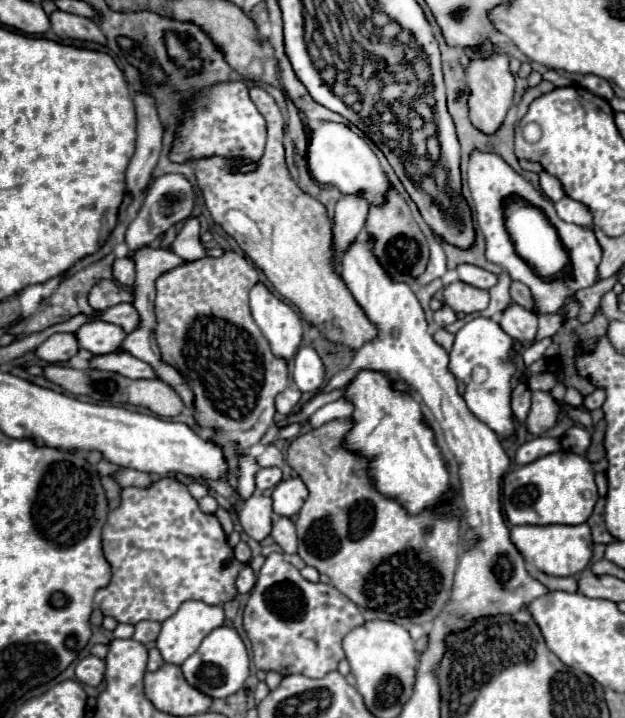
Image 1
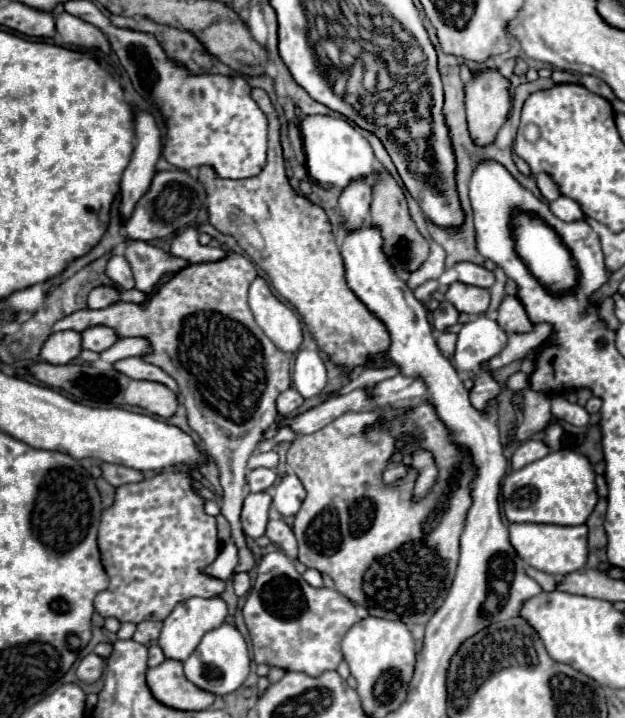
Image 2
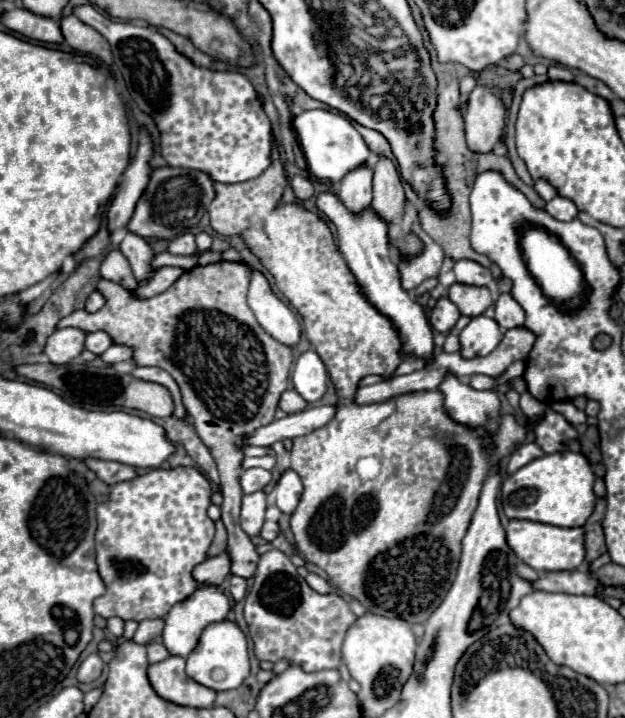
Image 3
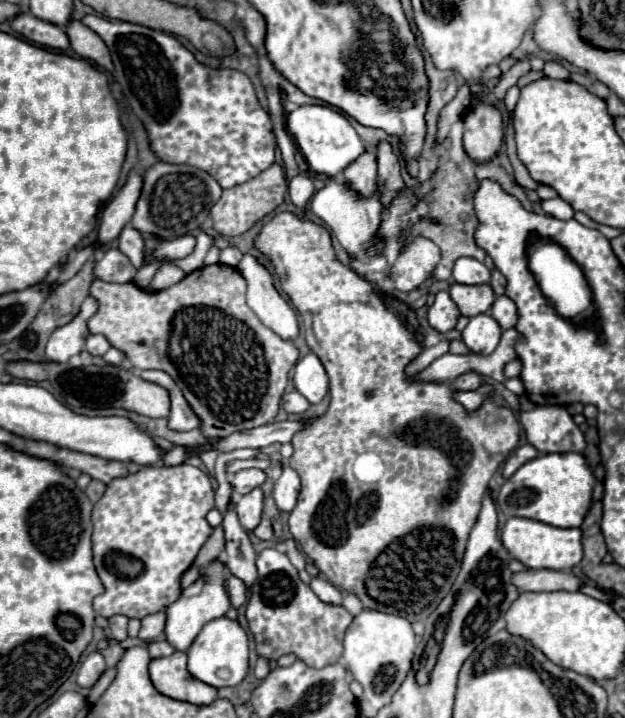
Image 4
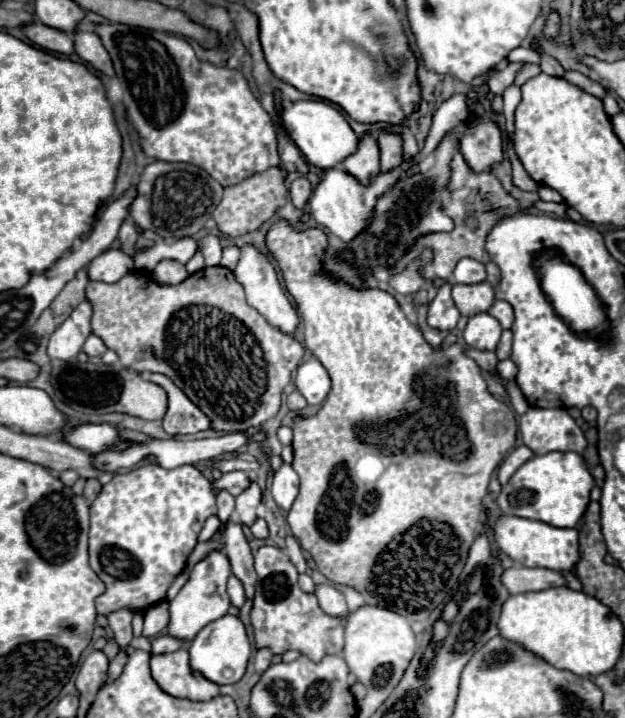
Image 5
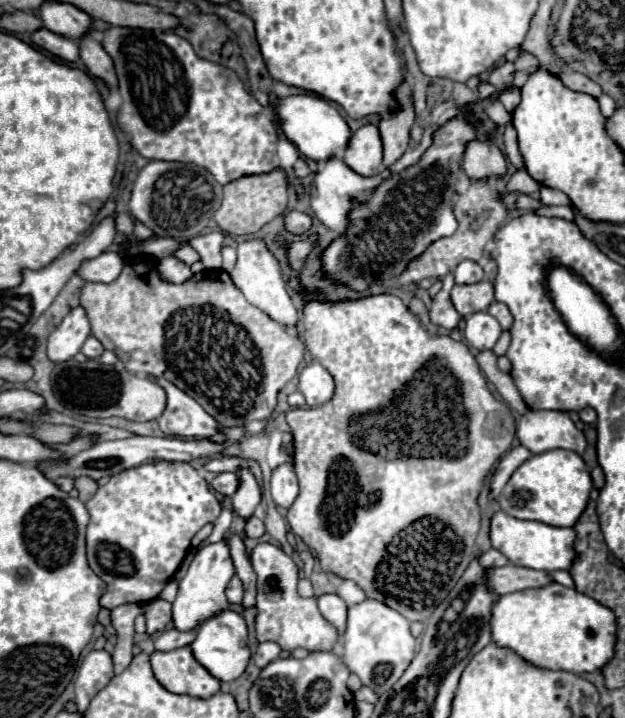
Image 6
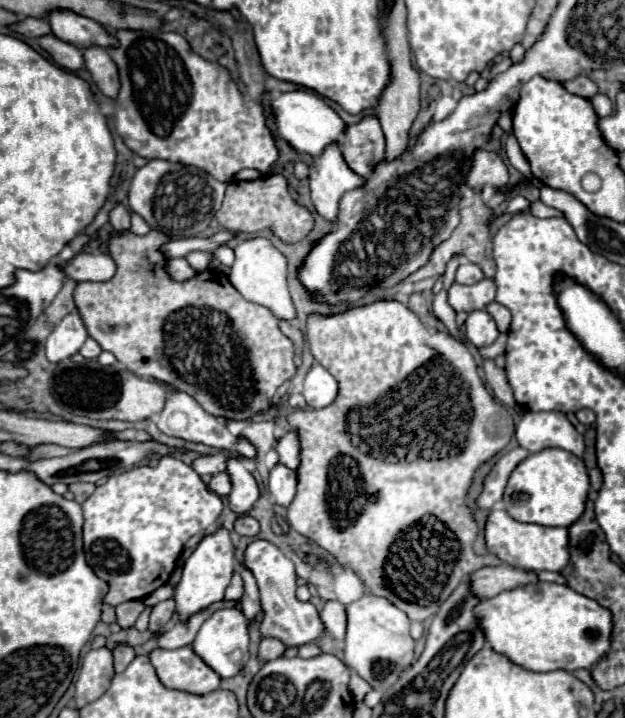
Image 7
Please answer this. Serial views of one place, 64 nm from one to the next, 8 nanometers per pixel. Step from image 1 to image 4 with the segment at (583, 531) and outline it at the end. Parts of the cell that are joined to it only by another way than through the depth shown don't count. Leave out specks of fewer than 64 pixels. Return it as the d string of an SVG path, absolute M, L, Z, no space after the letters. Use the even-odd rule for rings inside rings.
M508 518L500 530L502 546L510 552L512 558L520 560L526 568L550 568L550 570L572 570L582 560L580 528L556 528L538 520L528 518Z

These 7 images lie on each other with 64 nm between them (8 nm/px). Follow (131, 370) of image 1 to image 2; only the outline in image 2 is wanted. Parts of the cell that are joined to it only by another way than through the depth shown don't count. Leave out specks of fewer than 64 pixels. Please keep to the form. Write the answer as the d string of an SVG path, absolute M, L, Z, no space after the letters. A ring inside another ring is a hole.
M128 358L128 360L120 360L114 364L114 368L122 374L128 374L134 380L152 380L152 382L160 382L164 386L168 386L174 394L178 392L178 384L172 376L168 376L162 368L144 362L142 358Z

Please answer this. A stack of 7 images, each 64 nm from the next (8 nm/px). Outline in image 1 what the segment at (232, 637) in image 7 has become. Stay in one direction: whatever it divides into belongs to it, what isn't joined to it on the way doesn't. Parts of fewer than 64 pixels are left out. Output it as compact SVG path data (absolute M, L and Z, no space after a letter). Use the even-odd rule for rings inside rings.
M220 626L212 630L200 644L200 648L182 664L184 678L198 688L200 692L208 694L210 698L226 698L240 690L244 680L250 674L250 658L240 634L232 626Z

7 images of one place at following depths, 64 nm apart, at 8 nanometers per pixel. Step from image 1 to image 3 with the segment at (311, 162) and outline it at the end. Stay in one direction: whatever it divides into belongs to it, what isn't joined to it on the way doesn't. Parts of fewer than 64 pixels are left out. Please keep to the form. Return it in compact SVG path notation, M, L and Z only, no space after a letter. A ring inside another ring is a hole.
M304 110L294 116L292 120L294 132L298 136L300 148L306 156L308 170L316 178L324 178L330 182L338 182L348 174L352 168L368 162L370 150L350 120L342 114L334 114L330 110Z

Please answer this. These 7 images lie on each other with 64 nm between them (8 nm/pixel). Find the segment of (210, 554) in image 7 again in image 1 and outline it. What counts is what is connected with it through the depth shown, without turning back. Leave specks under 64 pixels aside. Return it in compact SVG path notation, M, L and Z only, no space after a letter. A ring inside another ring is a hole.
M188 600L178 608L178 612L174 616L170 616L168 620L162 622L162 630L160 630L160 636L156 640L156 646L158 646L158 650L166 662L182 664L192 652L196 652L196 648L200 646L204 636L222 624L224 624L222 604L212 606L212 604L206 604L200 600Z

